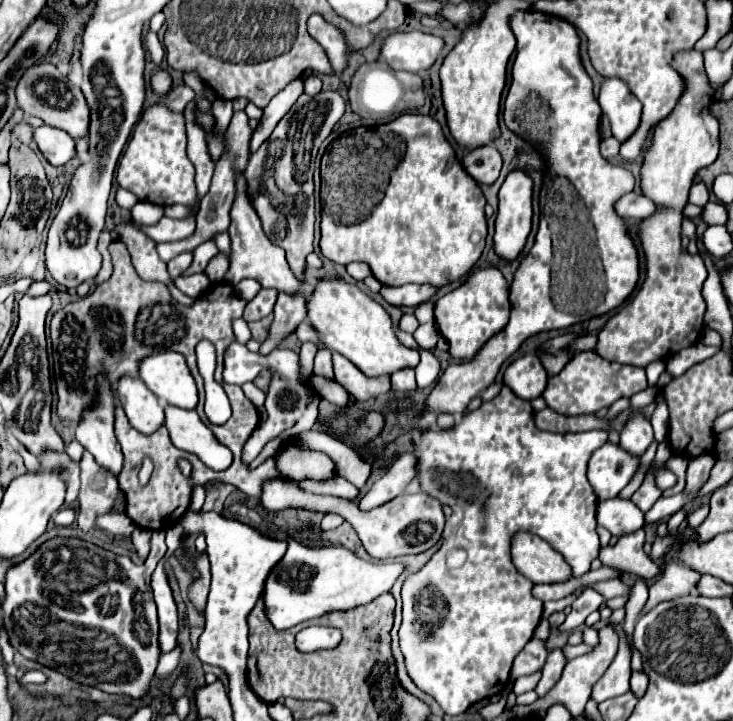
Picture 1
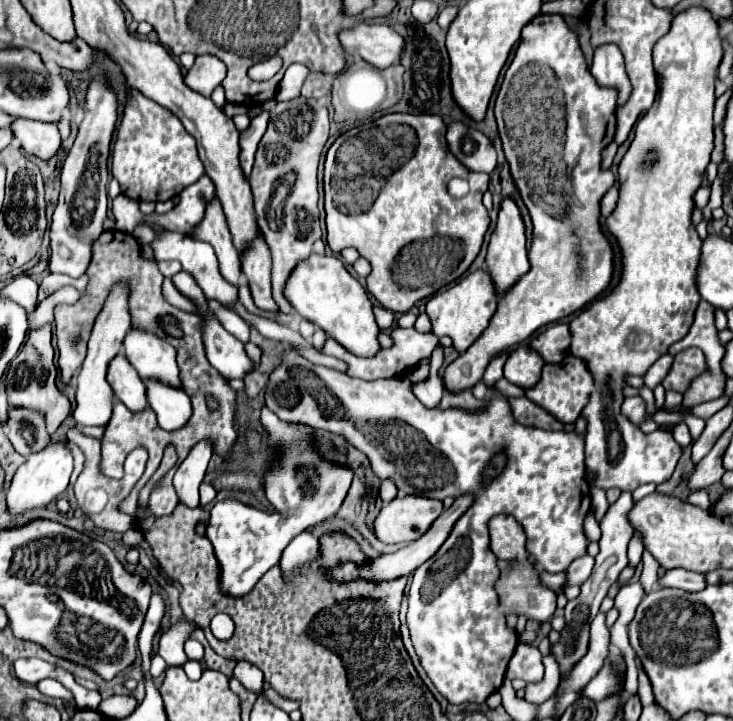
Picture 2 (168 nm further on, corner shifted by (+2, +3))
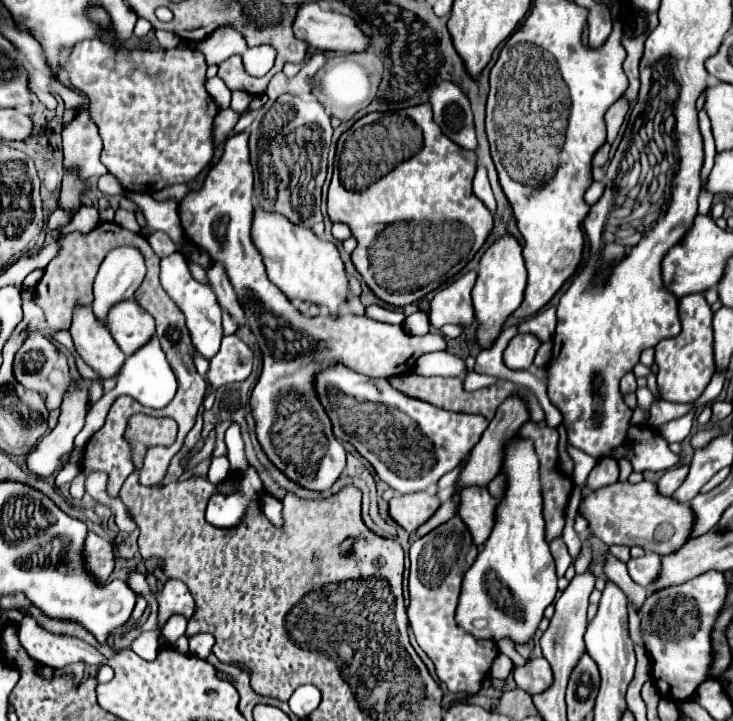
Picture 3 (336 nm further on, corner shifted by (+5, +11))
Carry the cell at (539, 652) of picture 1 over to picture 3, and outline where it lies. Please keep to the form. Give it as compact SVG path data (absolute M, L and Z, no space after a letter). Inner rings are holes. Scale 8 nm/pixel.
M539 657L539 659L525 661L525 665L515 665L513 679L515 679L517 687L521 687L529 695L533 695L533 693L545 691L551 685L553 673L551 673L549 663L543 657Z

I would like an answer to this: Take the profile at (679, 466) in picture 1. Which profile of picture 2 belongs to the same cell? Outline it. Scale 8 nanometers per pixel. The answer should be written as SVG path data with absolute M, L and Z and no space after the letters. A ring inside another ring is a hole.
M634 533L632 539L629 542L627 552L629 565L631 567L636 568L636 566L641 562L643 551L644 548L642 544L642 539L640 535L638 535L638 533Z

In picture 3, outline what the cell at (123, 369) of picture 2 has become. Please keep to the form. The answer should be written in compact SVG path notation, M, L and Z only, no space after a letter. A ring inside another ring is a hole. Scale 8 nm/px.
M89 305L75 309L69 333L77 353L93 371L97 371L103 379L117 377L125 355L119 345L115 345L111 333L107 333L107 327L95 319Z

